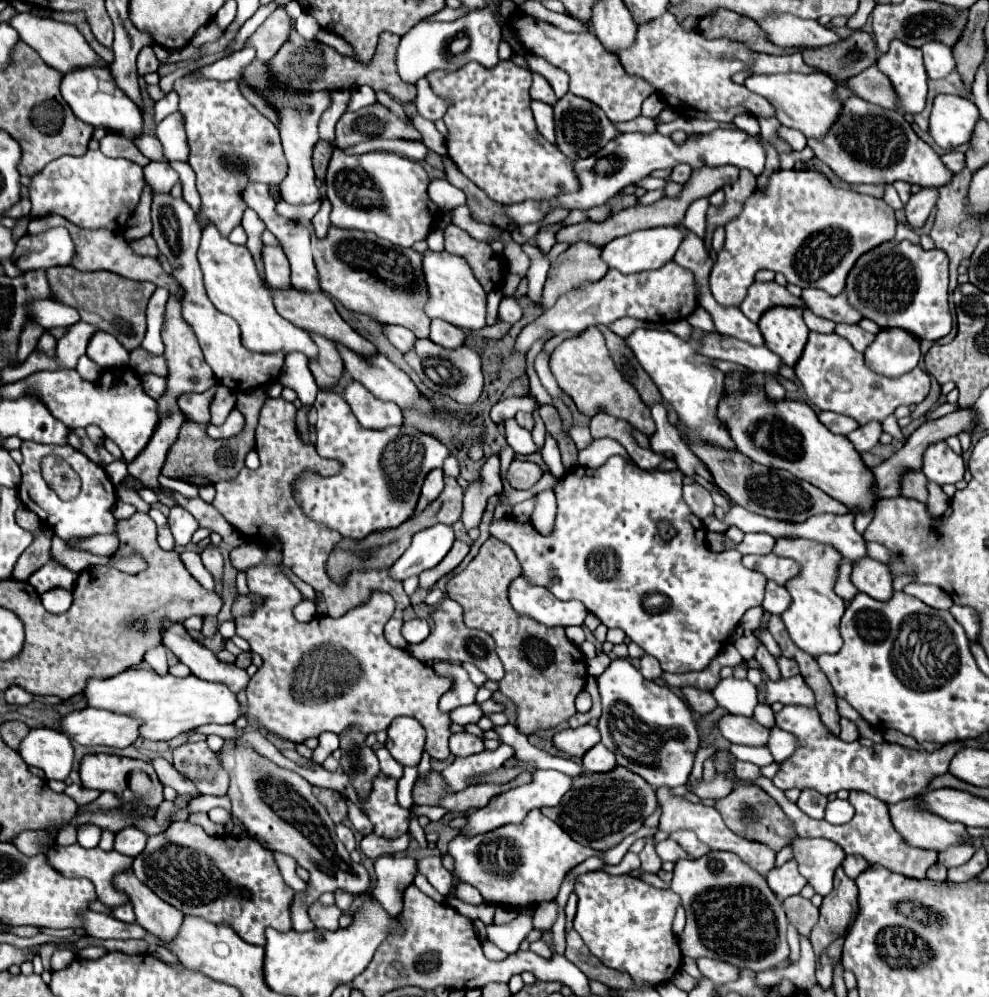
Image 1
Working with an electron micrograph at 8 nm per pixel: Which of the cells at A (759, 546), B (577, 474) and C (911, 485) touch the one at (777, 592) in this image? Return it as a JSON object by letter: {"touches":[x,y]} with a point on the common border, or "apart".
{"A":"apart","B":{"touches":[763,592]},"C":"apart"}

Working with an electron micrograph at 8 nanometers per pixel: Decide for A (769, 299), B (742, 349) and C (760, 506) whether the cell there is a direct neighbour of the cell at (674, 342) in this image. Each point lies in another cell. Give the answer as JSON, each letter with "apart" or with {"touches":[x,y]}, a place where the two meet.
{"A":"apart","B":{"touches":[704,354]},"C":{"touches":[717,447]}}

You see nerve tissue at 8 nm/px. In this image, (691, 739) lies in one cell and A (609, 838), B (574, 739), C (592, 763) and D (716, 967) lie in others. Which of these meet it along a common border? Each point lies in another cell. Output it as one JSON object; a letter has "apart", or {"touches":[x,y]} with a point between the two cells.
{"A":{"touches":[637,774]},"B":{"touches":[599,733]},"C":{"touches":[610,750]},"D":"apart"}

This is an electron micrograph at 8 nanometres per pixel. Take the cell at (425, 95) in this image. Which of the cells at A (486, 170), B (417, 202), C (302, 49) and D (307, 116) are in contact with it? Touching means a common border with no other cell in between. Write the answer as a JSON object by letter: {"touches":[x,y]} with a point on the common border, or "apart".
{"A":{"touches":[437,96]},"B":"apart","C":{"touches":[416,92]},"D":"apart"}

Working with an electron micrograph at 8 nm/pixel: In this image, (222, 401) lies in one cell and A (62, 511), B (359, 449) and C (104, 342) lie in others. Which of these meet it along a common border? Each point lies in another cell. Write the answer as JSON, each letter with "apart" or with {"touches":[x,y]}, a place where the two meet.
{"A":"apart","B":"apart","C":"apart"}

